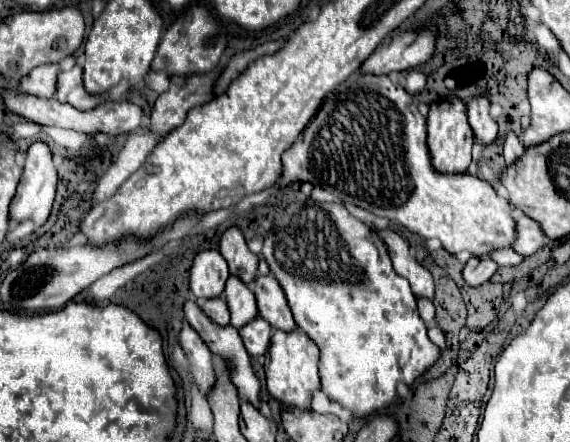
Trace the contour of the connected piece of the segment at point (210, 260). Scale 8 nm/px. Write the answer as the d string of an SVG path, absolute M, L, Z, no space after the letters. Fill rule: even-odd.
M209 249L199 253L191 267L191 291L195 299L221 297L227 277L227 261L221 257L219 251Z

